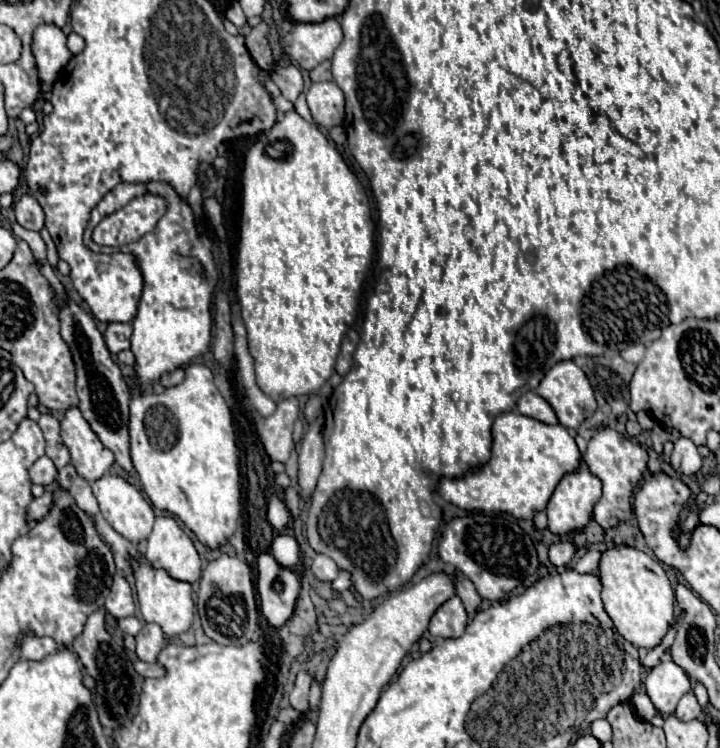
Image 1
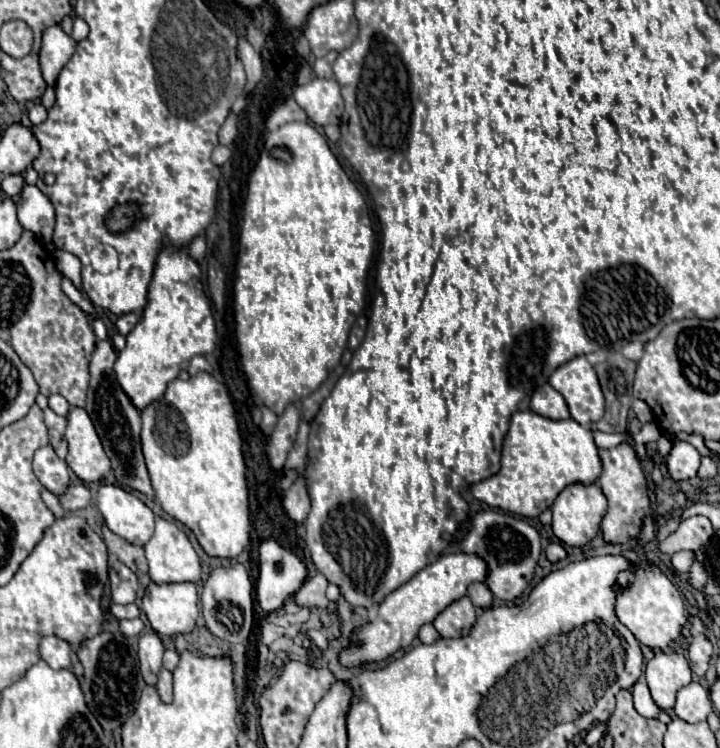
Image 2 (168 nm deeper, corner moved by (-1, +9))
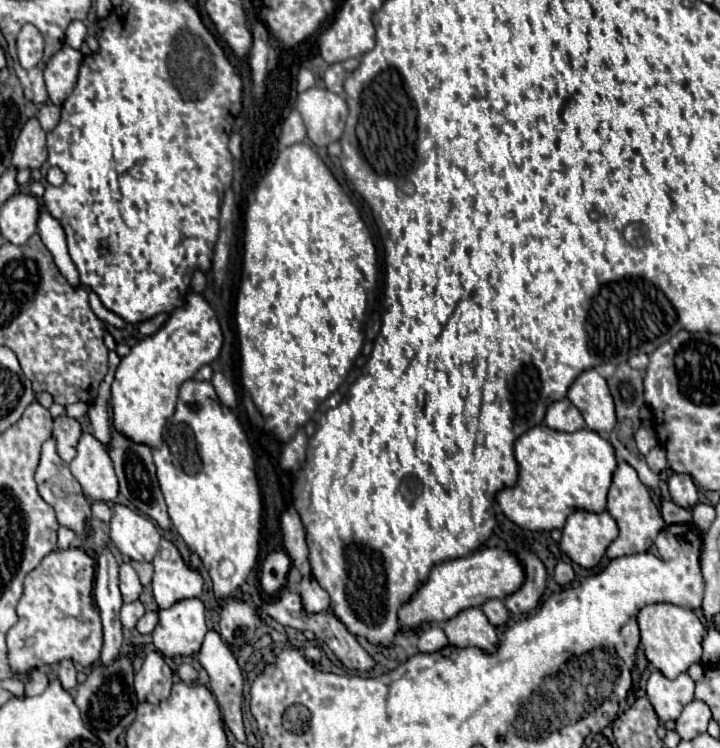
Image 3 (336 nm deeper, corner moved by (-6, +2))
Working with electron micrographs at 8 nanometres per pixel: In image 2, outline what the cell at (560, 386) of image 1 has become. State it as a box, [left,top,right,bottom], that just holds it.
[550,355,604,427]

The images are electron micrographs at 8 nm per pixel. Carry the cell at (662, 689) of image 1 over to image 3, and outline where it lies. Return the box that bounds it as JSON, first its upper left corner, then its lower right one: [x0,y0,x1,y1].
[647,668,695,722]

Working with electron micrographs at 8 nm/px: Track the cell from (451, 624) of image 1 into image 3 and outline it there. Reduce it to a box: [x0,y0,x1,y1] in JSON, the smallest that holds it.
[443,608,499,652]

